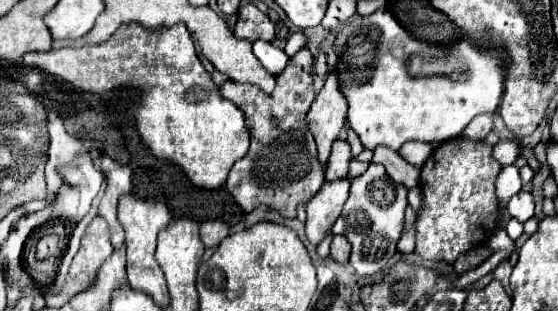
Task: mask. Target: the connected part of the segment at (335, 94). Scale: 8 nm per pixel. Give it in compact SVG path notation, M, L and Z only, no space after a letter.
M332 70L326 78L324 88L316 96L310 112L306 114L308 128L318 146L318 158L326 164L330 156L330 146L338 138L338 132L346 126L346 110L348 100L344 98L338 82L336 70Z

